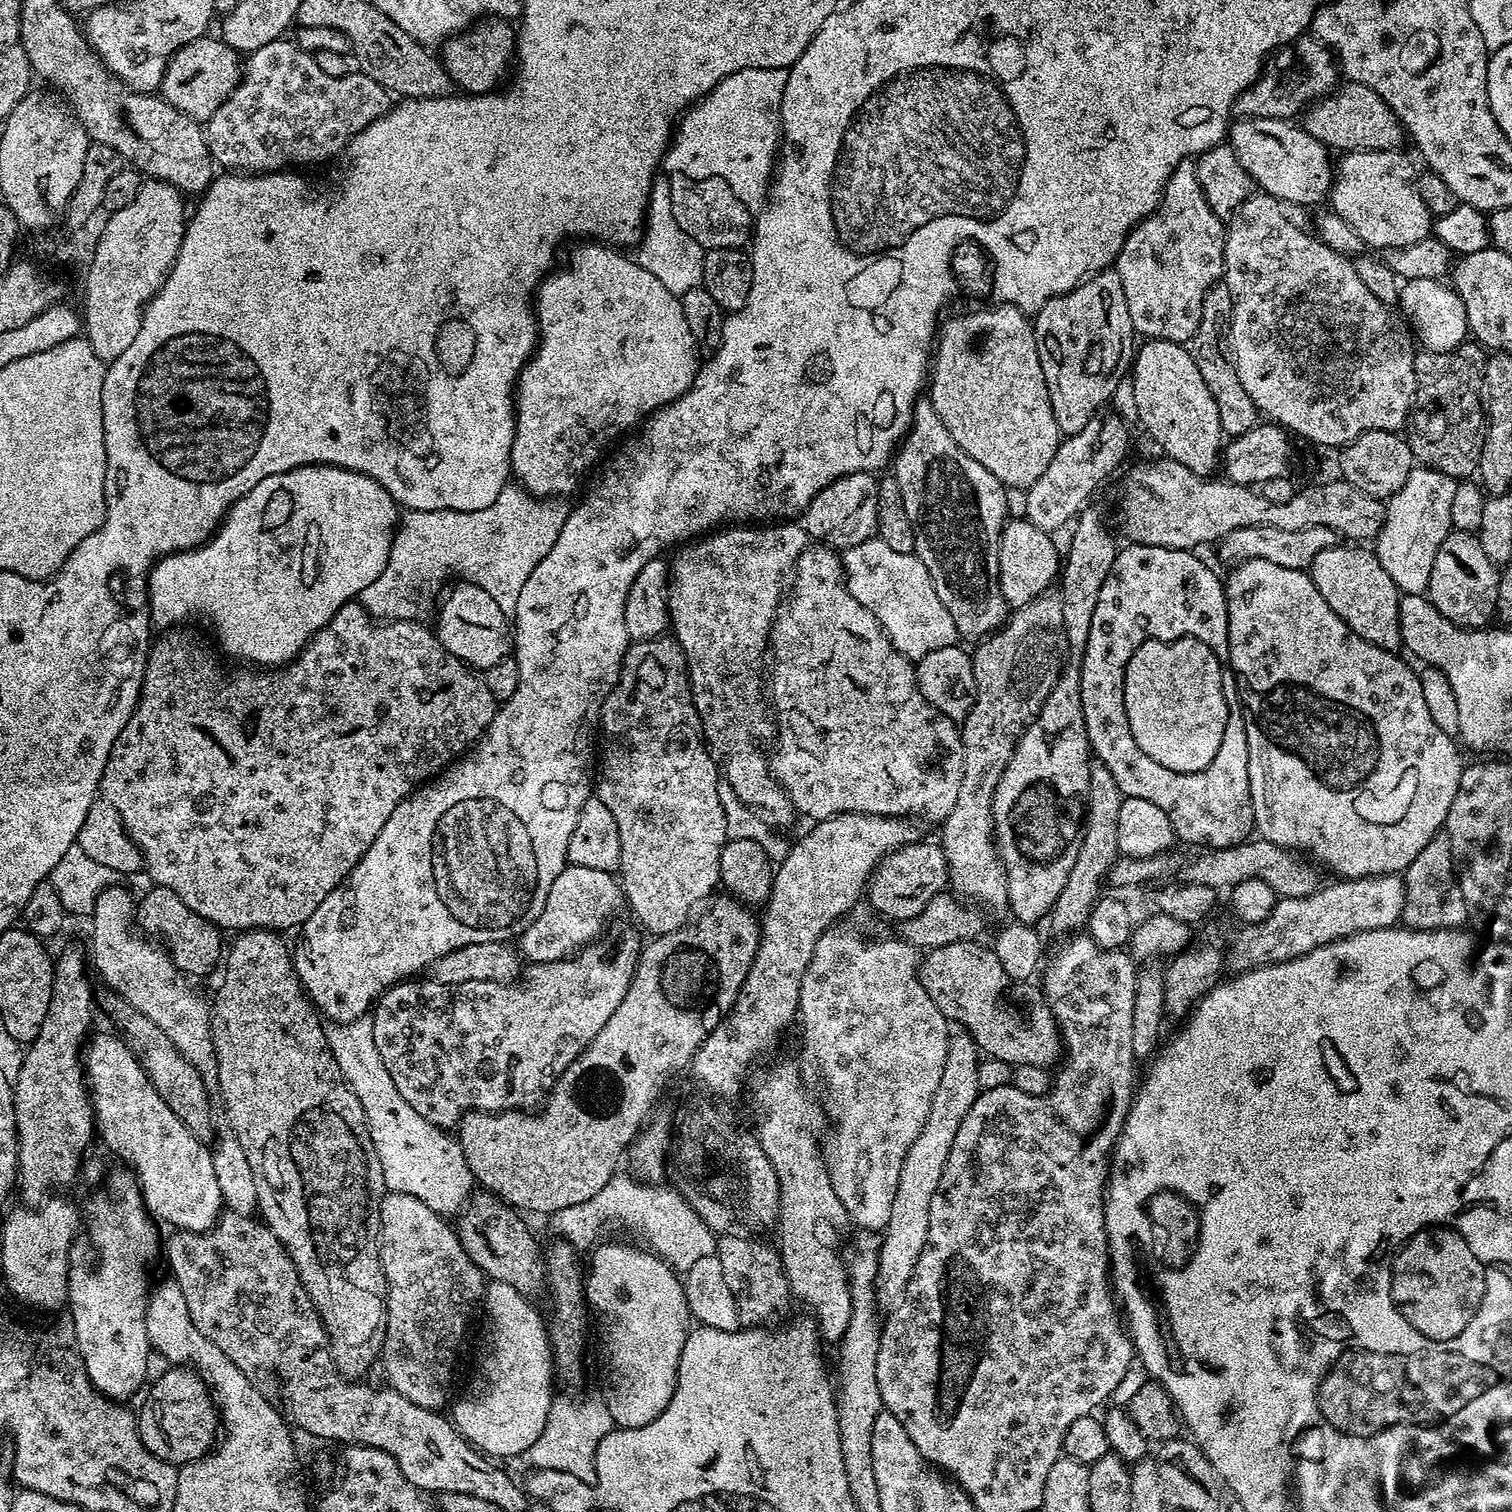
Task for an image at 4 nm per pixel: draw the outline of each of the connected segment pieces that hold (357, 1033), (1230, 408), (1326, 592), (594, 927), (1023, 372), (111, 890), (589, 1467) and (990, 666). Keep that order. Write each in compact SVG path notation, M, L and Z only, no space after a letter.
M371 1015L359 1016L348 1024L325 1023L324 1033L330 1054L334 1054L334 1062L338 1062L354 1094L358 1094L358 1102L362 1102L385 1185L391 1191L405 1192L426 1202L426 1206L440 1216L455 1217L465 1207L463 1204L474 1187L470 1166L459 1143L453 1137L451 1140L445 1129L435 1128L430 1121L422 1118L422 1114L418 1114L418 1110L414 1110L414 1106L398 1094L398 1086L394 1086L390 1070L386 1070L386 1062L382 1062L382 1054L378 1054L378 1046L374 1046Z
M1218 282L1202 298L1202 318L1198 322L1198 330L1194 330L1190 341L1190 351L1194 358L1194 366L1198 366L1202 374L1202 382L1210 389L1210 395L1218 406L1218 422L1222 422L1225 437L1246 434L1258 422L1258 409L1242 387L1238 379L1238 370L1232 361L1232 344L1228 341L1230 318L1232 317L1232 295L1230 290Z
M1337 542L1322 550L1312 562L1310 575L1318 594L1326 598L1326 606L1342 618L1349 632L1358 634L1366 642L1387 652L1396 652L1401 647L1400 639L1400 589L1394 586L1390 574L1382 570L1375 551L1368 546L1353 546Z
M568 864L554 878L542 914L518 937L519 955L533 964L569 959L603 933L600 931L604 923L615 914L619 904L622 904L622 889L613 873Z
M993 303L991 306L980 307L984 308L978 309L977 312L964 312L961 316L952 316L948 321L945 319L939 325L938 339L934 344L934 355L930 361L930 392L932 388L930 399L938 418L942 418L942 426L946 426L946 430L950 430L950 438L954 438L954 442L958 447L966 454L970 454L970 458L974 458L974 462L982 462L982 466L986 466L986 470L990 470L990 474L994 474L994 478L1002 481L1005 489L1020 488L1020 490L1027 490L1030 485L1038 481L1038 478L1045 473L1046 466L1049 465L1062 441L1058 425L1054 422L1054 415L1050 406L1050 394L1047 393L1046 381L1042 374L1042 365L1038 358L1038 346L1035 345L1033 321L1025 313L1019 312L1012 304Z
M113 886L105 889L97 899L97 904L90 915L92 921L92 956L90 952L90 964L96 972L112 987L111 991L120 996L134 1010L146 1014L154 1026L161 1028L166 1038L176 1046L176 1049L198 1070L202 1082L210 1090L218 1089L218 1058L216 1047L212 1037L212 1013L207 999L203 1000L194 989L191 988L189 977L181 972L172 961L171 955L159 943L145 938L134 927L134 896L121 886Z
M557 1393L551 1402L546 1425L528 1448L526 1456L535 1469L566 1471L593 1485L596 1481L596 1448L602 1438L615 1427L603 1397Z
M1045 594L1034 598L1026 606L1015 609L1009 615L1008 619L996 629L990 636L985 636L979 641L980 644L976 648L976 652L971 653L972 665L974 666L974 686L976 687L976 701L970 710L970 714L959 725L960 741L962 742L962 786L958 789L958 799L954 802L954 810L950 810L948 817L942 821L944 828L938 837L940 849L944 851L946 858L946 866L948 867L947 883L950 885L951 891L957 897L963 898L968 902L975 902L981 909L989 908L992 912L1004 912L1008 907L1008 891L1006 890L1006 878L1004 877L1004 867L1000 861L1000 856L996 853L996 842L992 838L992 799L994 798L994 790L998 786L998 778L1002 778L1002 770L1010 762L1012 752L1016 749L1016 741L1024 733L1024 729L1036 719L1036 715L1040 713L1041 706L1046 702L1046 698L1052 693L1052 687L1058 682L1060 670L1064 667L1066 659L1066 645L1064 642L1064 619L1062 618L1062 602L1059 595Z

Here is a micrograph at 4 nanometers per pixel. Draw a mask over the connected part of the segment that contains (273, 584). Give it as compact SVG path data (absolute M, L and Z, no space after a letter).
M301 464L299 468L291 468L288 472L276 472L270 478L262 478L262 482L258 482L258 486L250 490L250 494L243 496L237 504L228 509L228 515L221 520L219 528L205 544L185 552L173 552L170 556L162 556L153 564L152 571L146 577L151 623L155 627L157 624L160 630L168 630L173 626L180 626L183 620L201 616L216 627L216 640L226 655L237 656L240 659L237 661L251 662L256 666L286 665L296 659L296 655L305 648L318 629L326 627L330 618L338 614L343 604L355 601L360 592L366 590L366 586L370 586L370 582L374 582L378 574L382 574L390 558L392 534L397 523L396 501L380 483L366 474L349 468L339 468L333 464Z

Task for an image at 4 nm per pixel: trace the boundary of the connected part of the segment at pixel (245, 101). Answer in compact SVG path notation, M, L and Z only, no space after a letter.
M281 38L275 40L274 42L266 42L266 46L262 46L258 50L254 50L253 52L247 53L246 59L243 61L242 64L242 75L240 78L240 85L238 85L236 89L234 89L234 91L231 92L231 94L226 98L226 102L222 102L222 106L218 106L218 110L216 111L216 113L213 114L212 117L209 118L209 120L207 120L206 122L206 139L208 141L208 151L212 153L213 161L215 161L215 163L219 165L219 167L220 164L222 167L224 167L221 169L224 170L244 169L252 174L267 174L269 172L275 172L277 170L288 170L291 169L293 166L300 166L296 164L320 164L323 162L323 160L334 159L335 156L337 159L337 157L339 157L341 153L343 153L344 149L347 148L350 141L352 141L352 139L356 137L356 135L359 132L361 132L362 130L366 130L366 126L370 126L370 122L374 122L375 120L377 120L377 118L379 118L379 116L385 116L385 114L388 112L389 107L390 107L390 93L388 89L381 86L381 84L379 84L378 82L374 82L374 78L370 78L369 76L367 76L367 74L359 70L354 70L353 72L351 72L350 74L346 74L342 78L334 78L330 74L326 74L318 67L318 62L316 61L316 57L315 55L313 55L313 53L303 52L302 49L300 49L298 45L296 45L296 43L293 42L291 39Z

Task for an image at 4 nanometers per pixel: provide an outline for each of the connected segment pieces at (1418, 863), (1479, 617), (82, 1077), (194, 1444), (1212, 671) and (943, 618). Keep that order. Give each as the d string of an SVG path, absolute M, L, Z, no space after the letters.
M1447 831L1437 832L1434 838L1430 838L1430 842L1426 842L1426 846L1418 854L1418 858L1414 858L1414 862L1410 862L1410 866L1404 869L1402 879L1404 881L1404 905L1400 920L1403 927L1417 928L1418 930L1463 929L1469 923L1466 898L1462 898L1462 890L1456 880L1456 863L1452 861L1450 838Z
M1453 530L1442 546L1438 546L1438 554L1434 554L1426 595L1450 623L1466 629L1482 628L1493 619L1496 611L1499 577L1500 568L1486 558L1479 535Z
M68 948L54 960L52 977L52 997L46 1010L46 1022L42 1022L40 1036L27 1045L24 1061L18 1070L12 1097L14 1098L14 1118L16 1119L16 1162L18 1165L18 1189L27 1203L39 1205L49 1194L64 1190L82 1172L82 1161L88 1147L94 1140L94 1113L86 1069L82 1059L82 1049L89 1039L88 1027L92 1024L92 984L88 981L90 968L86 956L76 948Z
M172 1366L154 1381L147 1392L148 1401L138 1408L138 1423L140 1437L150 1454L179 1466L200 1460L213 1451L218 1440L216 1431L219 1433L222 1428L220 1413L200 1375L187 1366Z
M1178 636L1167 640L1147 640L1134 650L1124 671L1124 705L1130 722L1130 734L1138 742L1138 750L1146 758L1154 758L1158 766L1175 772L1201 772L1214 762L1222 734L1226 734L1228 707L1224 697L1225 665L1215 656L1210 646L1192 636Z
M873 538L843 549L842 559L850 594L874 614L884 635L908 660L918 662L926 654L934 654L934 650L957 647L961 635L954 626L954 618L942 606L942 598L938 598L926 566L913 553L898 554L886 542Z

